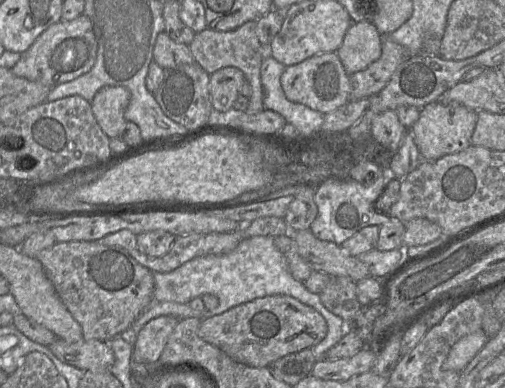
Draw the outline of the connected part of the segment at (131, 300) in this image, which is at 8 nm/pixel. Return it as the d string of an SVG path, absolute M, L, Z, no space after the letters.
M90 241L56 242L36 257L58 296L82 328L83 340L109 342L126 331L137 317L153 302L153 272L138 263L126 249Z

